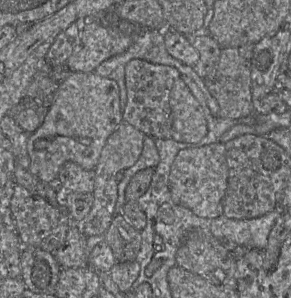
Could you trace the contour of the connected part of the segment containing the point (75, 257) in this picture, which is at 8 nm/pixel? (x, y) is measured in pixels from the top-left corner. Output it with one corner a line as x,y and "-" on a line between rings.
72,222
63,245
53,252
61,269
87,265
89,253
87,239
79,226

